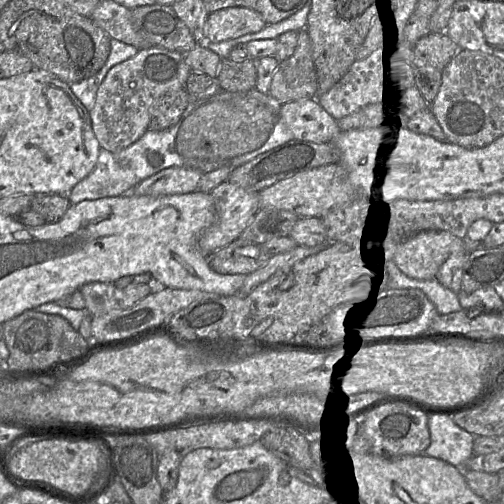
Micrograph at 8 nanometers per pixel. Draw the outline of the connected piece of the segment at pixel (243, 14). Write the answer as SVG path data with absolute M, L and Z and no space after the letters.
M229 7L209 13L204 36L206 44L236 39L261 31L267 23L255 10L245 7Z

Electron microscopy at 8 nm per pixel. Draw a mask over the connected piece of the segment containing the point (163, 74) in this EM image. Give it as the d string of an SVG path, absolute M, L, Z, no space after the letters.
M148 48L114 65L100 84L94 107L89 111L100 148L119 152L138 141L149 129L150 108L173 92L185 88L191 72L185 54L162 48Z

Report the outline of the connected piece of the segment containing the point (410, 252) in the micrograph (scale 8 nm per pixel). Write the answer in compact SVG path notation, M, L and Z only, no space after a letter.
M421 231L407 241L404 245L404 255L397 255L394 263L401 272L410 278L430 280L436 278L439 268L451 254L461 251L470 254L481 247L485 247L482 241L468 240L467 237L458 238L446 231Z

